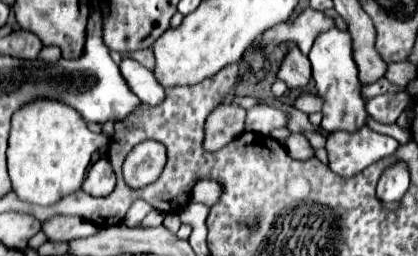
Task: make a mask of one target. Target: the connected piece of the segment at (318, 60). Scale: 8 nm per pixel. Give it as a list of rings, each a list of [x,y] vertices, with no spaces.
[[[332,27],[320,33],[312,45],[308,55],[312,63],[312,77],[316,81],[316,93],[324,99],[322,107],[322,127],[328,133],[334,131],[356,131],[364,125],[366,109],[364,99],[360,97],[360,81],[358,81],[358,67],[352,57],[352,37],[350,33]]]

